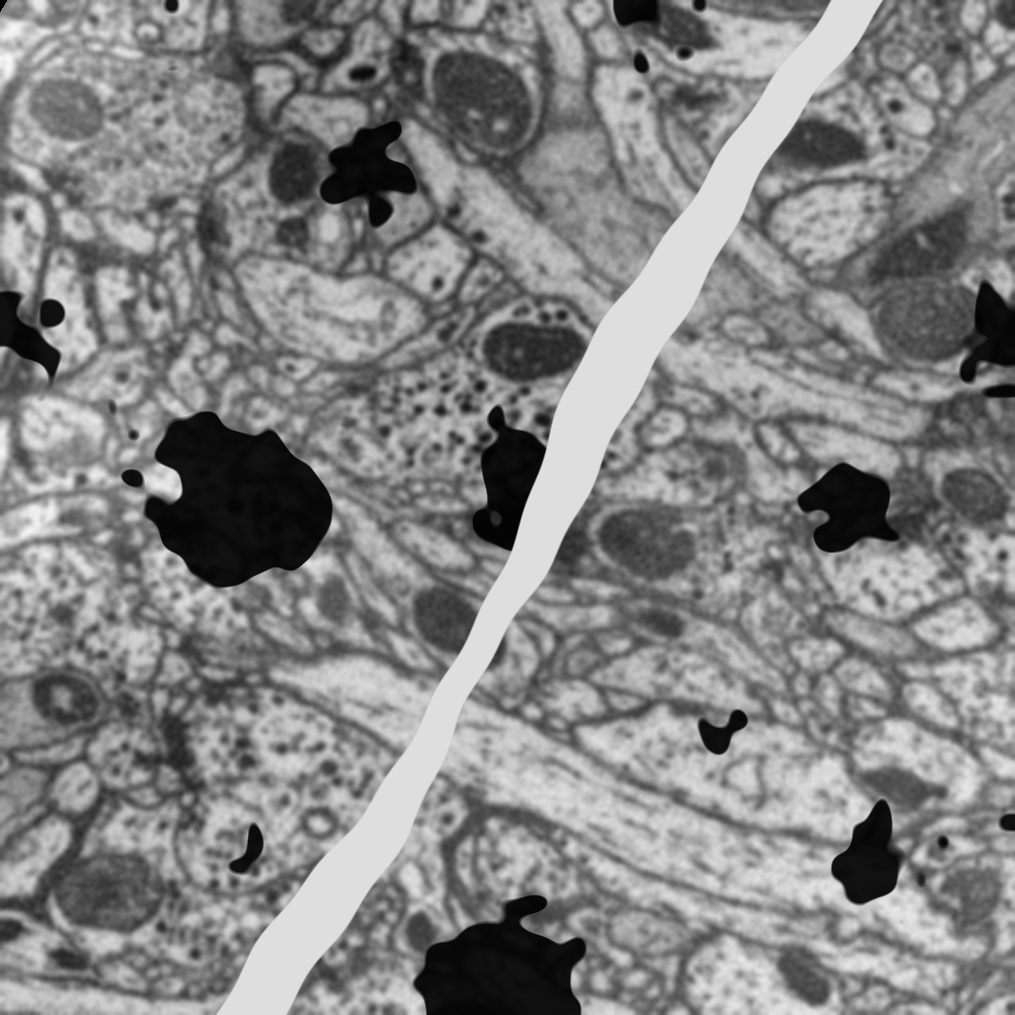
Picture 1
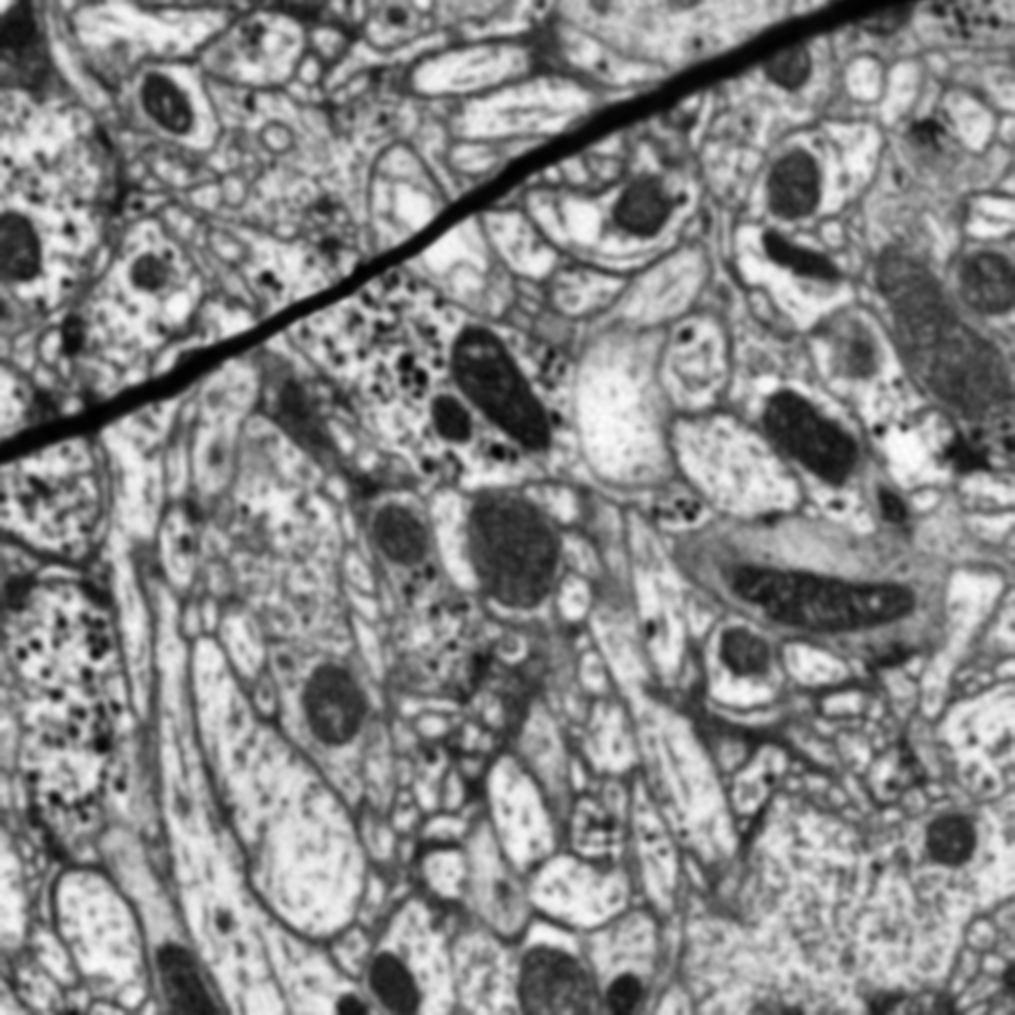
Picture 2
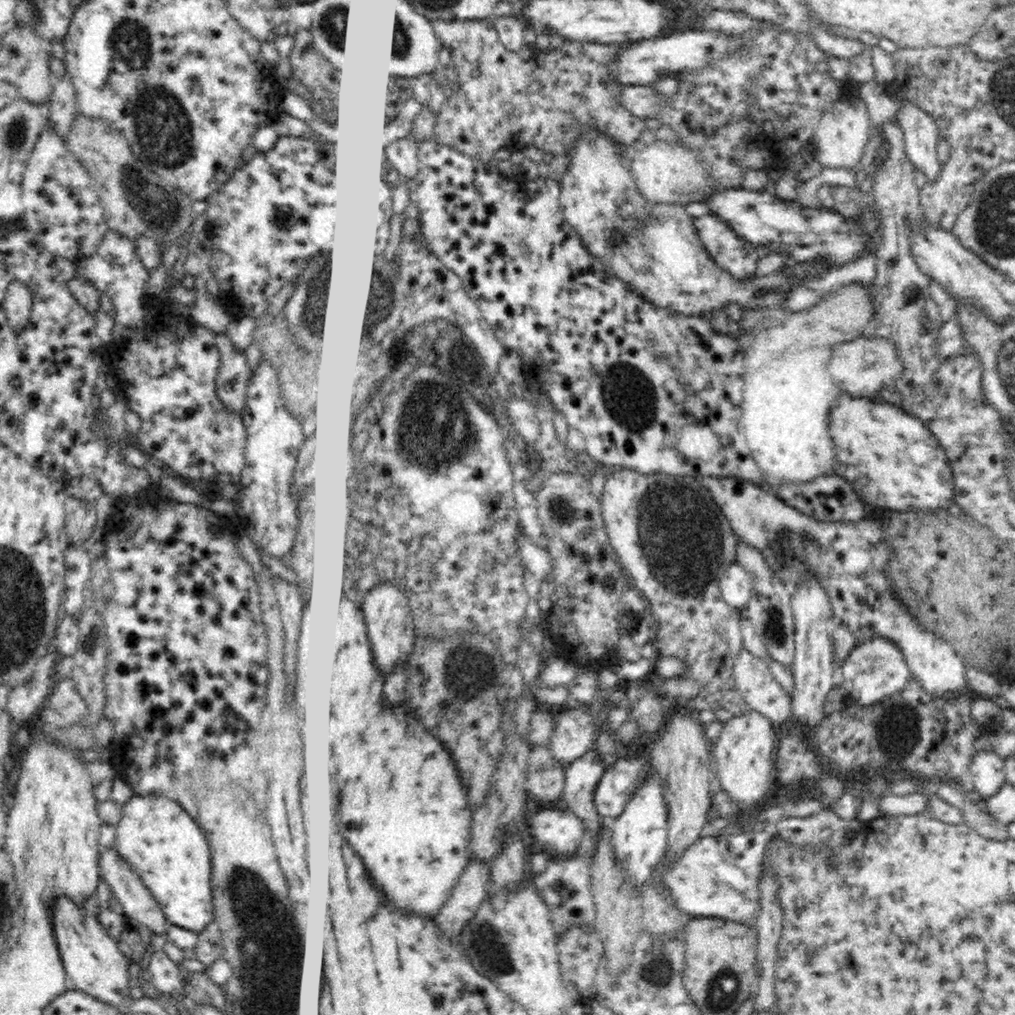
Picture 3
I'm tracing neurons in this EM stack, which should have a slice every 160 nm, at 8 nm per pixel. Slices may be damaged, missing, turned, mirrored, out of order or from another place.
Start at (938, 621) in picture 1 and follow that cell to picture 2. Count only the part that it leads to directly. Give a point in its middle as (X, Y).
(566, 889)

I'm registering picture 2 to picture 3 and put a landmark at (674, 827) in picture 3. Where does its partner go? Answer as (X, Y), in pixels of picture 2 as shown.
(553, 852)

